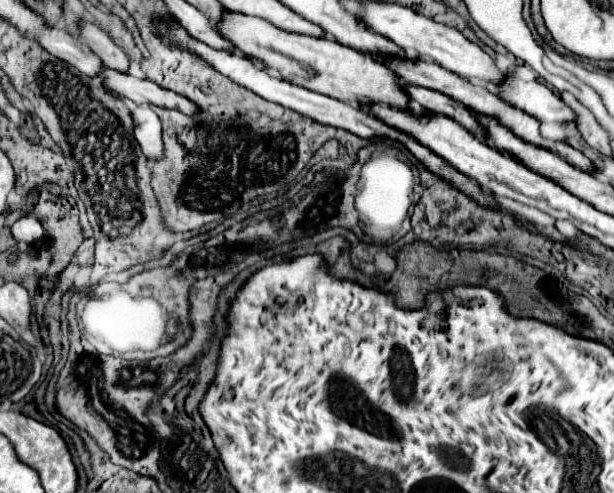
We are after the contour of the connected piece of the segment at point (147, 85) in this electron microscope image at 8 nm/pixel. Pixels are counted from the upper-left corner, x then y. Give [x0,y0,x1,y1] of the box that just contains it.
[106,68,200,118]

